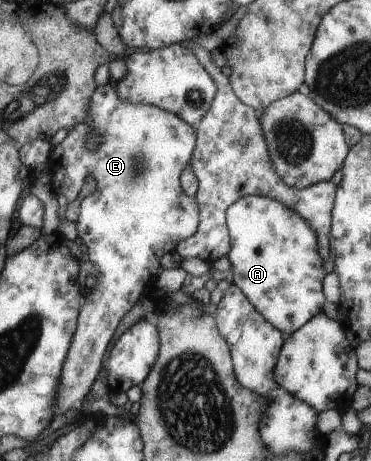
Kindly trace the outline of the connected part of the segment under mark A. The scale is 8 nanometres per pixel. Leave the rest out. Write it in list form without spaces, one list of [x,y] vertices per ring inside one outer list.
[[[246,195],[236,202],[228,210],[227,222],[232,238],[232,248],[227,254],[231,264],[230,280],[245,293],[246,298],[274,327],[291,335],[311,318],[323,312],[323,304],[327,300],[322,294],[322,279],[327,273],[320,262],[317,233],[309,222],[277,199],[258,195]]]

